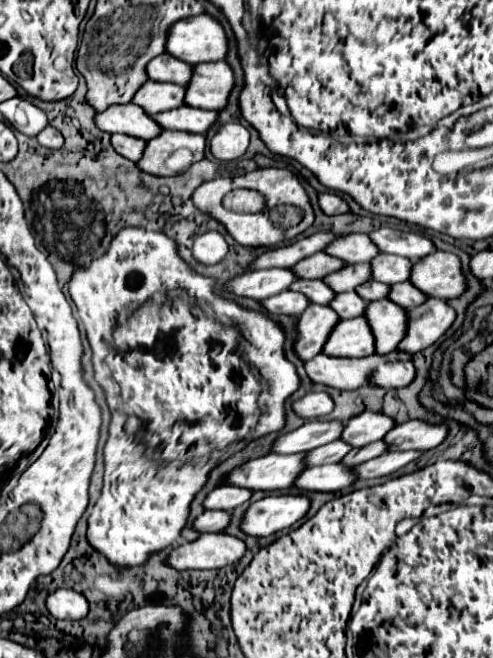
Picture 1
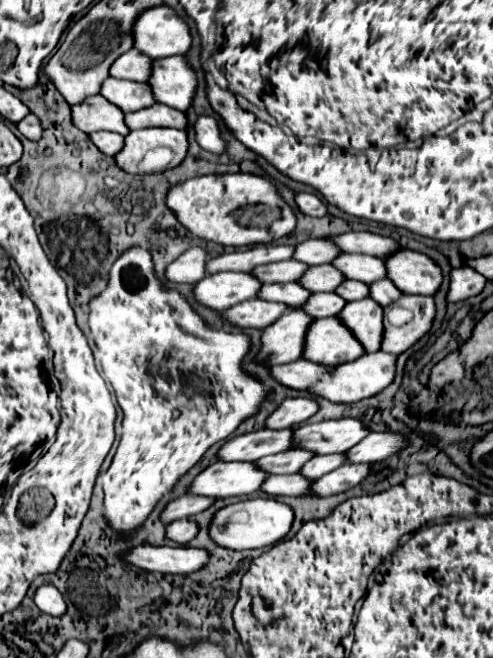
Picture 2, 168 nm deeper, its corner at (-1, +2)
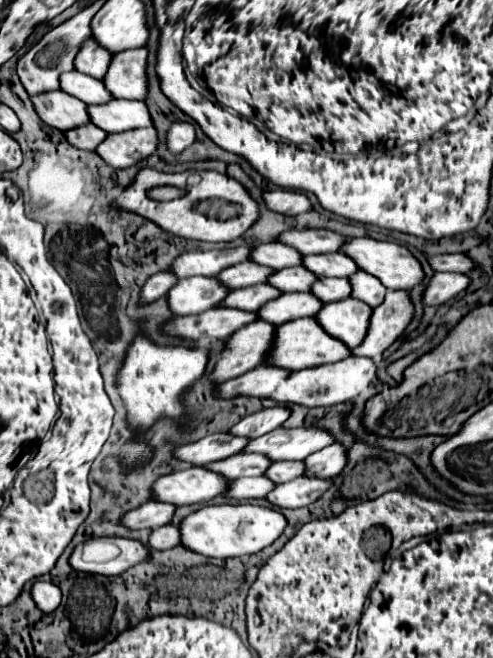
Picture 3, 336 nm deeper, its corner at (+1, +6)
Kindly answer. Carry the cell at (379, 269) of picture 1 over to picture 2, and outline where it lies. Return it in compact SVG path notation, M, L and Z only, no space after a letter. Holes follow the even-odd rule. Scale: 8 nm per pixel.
M340 254L332 264L348 280L372 284L380 278L386 278L386 258L376 258L370 254Z

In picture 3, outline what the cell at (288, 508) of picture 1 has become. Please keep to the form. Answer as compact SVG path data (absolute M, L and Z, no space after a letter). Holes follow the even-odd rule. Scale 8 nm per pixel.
M210 504L200 508L198 512L186 516L180 522L182 532L182 546L208 556L208 558L232 558L232 556L246 556L260 552L262 548L270 546L286 528L286 518L268 506L256 504Z

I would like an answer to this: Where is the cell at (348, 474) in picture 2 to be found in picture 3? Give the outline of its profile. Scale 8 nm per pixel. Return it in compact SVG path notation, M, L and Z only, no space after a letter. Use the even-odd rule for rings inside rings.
M306 476L294 478L270 490L270 494L266 494L266 500L278 508L302 508L316 502L330 486L332 486L332 480L306 478Z

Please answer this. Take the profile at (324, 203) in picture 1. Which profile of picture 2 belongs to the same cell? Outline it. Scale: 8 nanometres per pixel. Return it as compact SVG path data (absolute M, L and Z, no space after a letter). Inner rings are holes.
M310 192L296 194L296 204L308 216L326 216L328 214L328 206L316 194L310 194Z

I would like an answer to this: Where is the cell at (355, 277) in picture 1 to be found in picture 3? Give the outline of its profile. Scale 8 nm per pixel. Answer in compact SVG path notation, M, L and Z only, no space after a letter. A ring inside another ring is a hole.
M292 266L292 268L282 268L274 274L270 274L270 278L266 280L270 286L274 286L276 290L282 290L282 294L286 292L306 292L310 290L312 282L316 280L316 276L312 272L308 272L304 266Z

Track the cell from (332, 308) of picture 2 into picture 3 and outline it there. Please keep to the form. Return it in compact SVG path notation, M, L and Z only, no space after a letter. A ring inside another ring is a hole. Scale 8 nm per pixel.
M294 292L282 294L282 298L274 298L274 302L266 302L266 306L258 308L258 316L264 322L274 322L274 326L280 326L296 318L316 316L320 308L322 302L310 292Z

